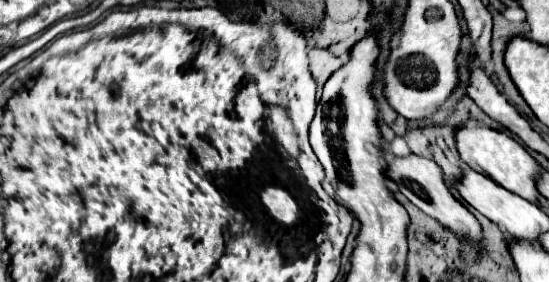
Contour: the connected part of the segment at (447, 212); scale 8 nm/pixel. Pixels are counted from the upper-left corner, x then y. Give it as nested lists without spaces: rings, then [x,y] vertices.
[[[408,154],[408,156],[396,156],[392,162],[386,162],[386,176],[398,184],[398,190],[414,204],[418,206],[422,212],[426,212],[428,216],[440,220],[448,230],[452,230],[458,236],[470,238],[470,240],[478,240],[482,234],[482,228],[478,224],[478,220],[450,194],[444,178],[442,178],[442,170],[438,164],[434,164],[428,158],[416,156],[416,154]]]

